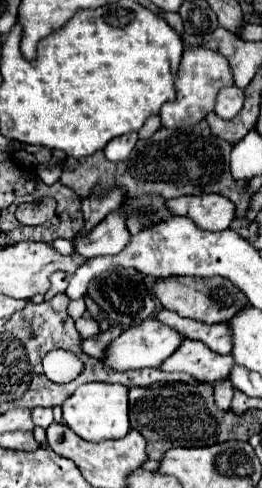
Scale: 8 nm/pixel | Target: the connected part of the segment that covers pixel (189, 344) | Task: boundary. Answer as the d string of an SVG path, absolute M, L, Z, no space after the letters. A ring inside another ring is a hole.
M185 339L183 345L161 365L161 371L183 371L199 381L213 383L229 379L233 365L233 355L219 355L201 341Z

